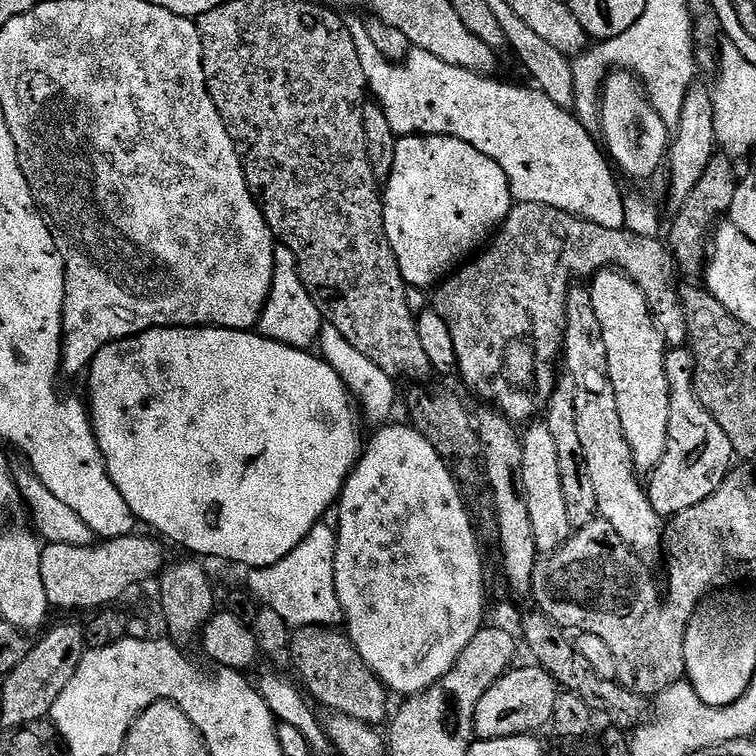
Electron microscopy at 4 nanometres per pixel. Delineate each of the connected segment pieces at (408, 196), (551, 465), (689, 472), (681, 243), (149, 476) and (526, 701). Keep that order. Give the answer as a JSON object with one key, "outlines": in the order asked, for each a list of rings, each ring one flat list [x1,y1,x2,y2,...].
{"outlines":[[[449,136,399,137,394,154,394,170,383,185,382,199,386,238,398,258,404,283,412,290,431,289,439,285,499,229,514,203,506,174,502,174,502,166,498,166,494,158,486,158,482,150,474,150,474,146]],[[547,422,529,423,523,429,520,441,522,486,526,490,526,506,530,509,530,523,534,530,536,550,540,554,551,554,558,551,572,537,574,531,570,526,570,513,566,510,566,497,562,495,562,474,558,470,558,445,554,443]],[[683,347,673,352,671,349,664,358,666,378,670,382,668,441,662,462,658,462,646,480,648,497,661,518,677,516,698,506,698,502,706,502,706,498,717,492,733,471,734,453,730,438,726,438,722,426,714,422,714,418,696,399,696,384,692,381,696,358,692,355,691,347]],[[723,154,713,156,702,178,698,178,698,184,691,191,690,198,686,198,686,202,675,213,676,221,673,222,668,236,666,235,666,244,672,259,676,261,677,269,681,273,685,272,688,278,699,277,704,271,710,233,717,221,727,217,730,201,734,199,734,190,738,183,736,175,738,175,738,169,727,156]],[[152,328,149,332,110,342,98,350,86,372,86,400,90,405,92,429,96,435,96,446,104,455,106,470,137,521,141,525,149,524,153,533,161,532,156,534,165,541,173,540,189,548,192,551,189,553,197,557,213,556,216,560,245,564,248,570,269,568,274,562,282,562,290,550,298,547,312,527,328,516,328,500,336,496,336,488,340,488,344,472,354,471,362,456,360,424,356,421,358,408,352,394,340,375,319,355,312,354,311,351,282,344,279,340,268,340,256,330,239,332,229,328]],[[519,666,504,673,486,694,474,710,474,730,476,740,497,740,511,736,527,736,535,733,535,728,547,729,552,722,554,702,558,695,558,685,545,668,533,667,532,680,528,672]]]}

